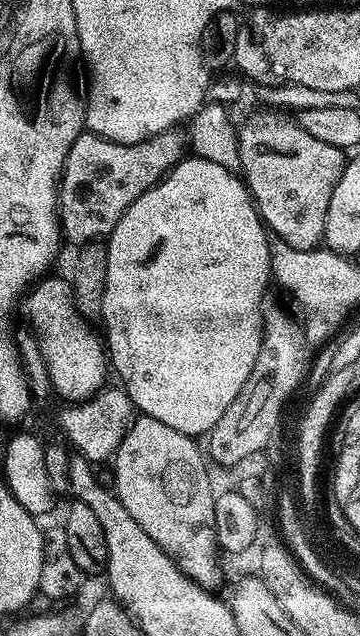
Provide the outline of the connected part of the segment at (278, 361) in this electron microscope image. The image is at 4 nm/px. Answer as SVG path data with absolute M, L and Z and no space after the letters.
M275 305L266 306L263 342L261 351L257 351L257 363L253 363L253 371L237 399L233 399L233 403L207 435L207 453L213 463L215 461L223 467L233 467L265 448L272 439L287 396L302 383L307 373L308 350L305 348L303 331L300 322L292 317Z

